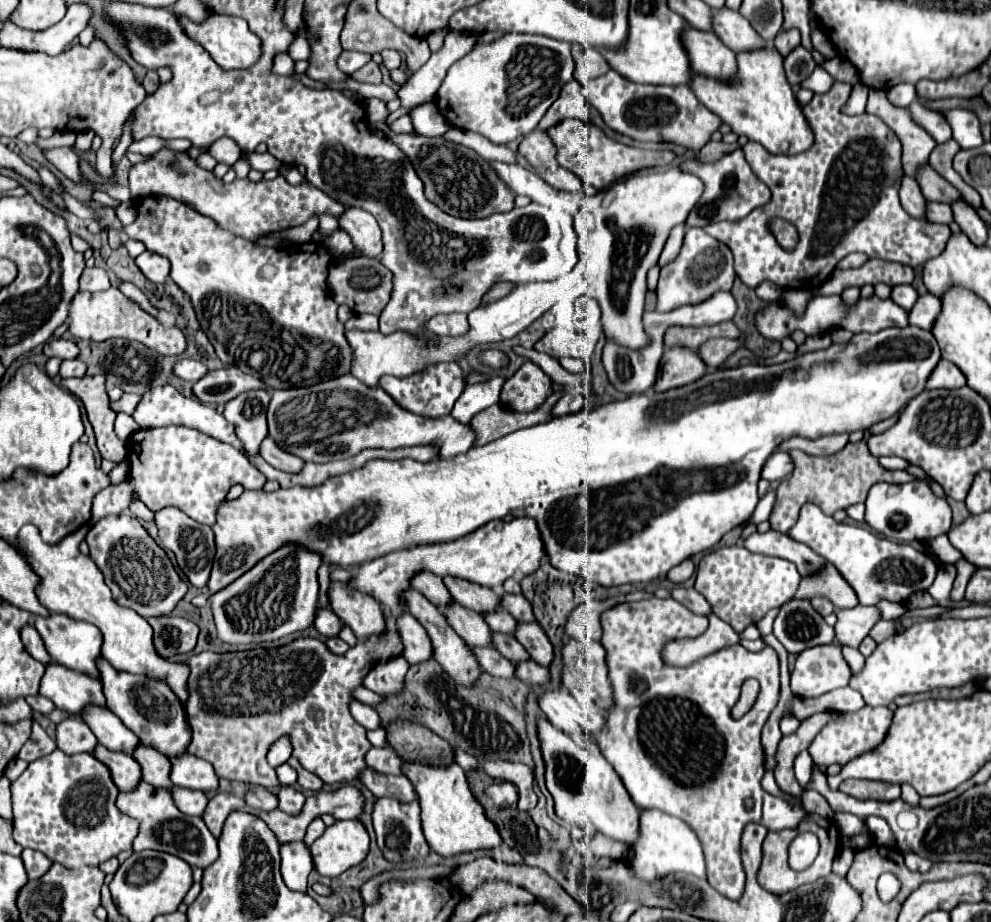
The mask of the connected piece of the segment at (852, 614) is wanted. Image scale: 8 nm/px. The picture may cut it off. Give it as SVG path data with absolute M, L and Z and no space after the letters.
M856 605L852 609L840 609L836 611L838 623L834 625L836 629L836 639L840 645L848 647L858 647L862 639L868 635L868 631L874 627L874 623L880 619L880 613L876 607L862 607Z

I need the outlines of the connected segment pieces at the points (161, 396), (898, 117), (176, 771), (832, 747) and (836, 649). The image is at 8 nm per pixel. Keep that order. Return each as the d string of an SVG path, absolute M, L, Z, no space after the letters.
M162 385L162 387L154 387L148 389L138 405L138 409L134 411L134 419L142 429L152 429L152 427L164 427L164 425L186 425L186 427L194 427L206 435L212 435L228 445L234 445L234 449L238 449L242 453L242 441L238 441L234 427L210 405L200 403L196 397L184 397L178 389L174 389L172 385Z
M870 89L868 97L868 113L876 113L902 141L902 165L904 173L908 177L916 177L922 165L928 165L930 153L936 147L936 141L922 129L918 127L912 119L908 109L894 107L886 99L886 91L882 89Z
M190 753L178 755L172 761L170 779L178 787L194 789L194 791L216 791L218 777L208 761L202 761Z
M862 707L856 713L842 713L842 717L838 721L830 721L812 741L810 745L810 755L814 759L816 765L832 765L832 763L840 763L846 765L848 761L852 761L854 757L874 749L876 745L880 745L878 739L882 739L890 727L890 721L894 717L894 711L888 707Z
M818 645L802 651L790 675L792 693L798 697L820 697L850 683L852 671L840 645Z

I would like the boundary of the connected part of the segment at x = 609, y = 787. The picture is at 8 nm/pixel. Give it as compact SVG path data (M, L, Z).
M546 719L538 721L538 737L542 741L542 755L546 761L546 787L554 797L556 815L562 821L572 823L576 817L580 817L580 809L592 809L590 819L602 835L632 847L634 841L638 841L640 809L634 805L622 779L616 775L604 755L600 751L590 751L576 745L566 733Z

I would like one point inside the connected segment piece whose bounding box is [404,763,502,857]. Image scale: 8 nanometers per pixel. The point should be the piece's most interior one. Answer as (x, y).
(453, 821)

